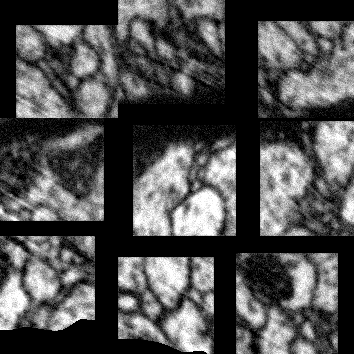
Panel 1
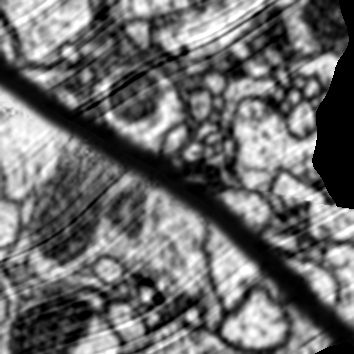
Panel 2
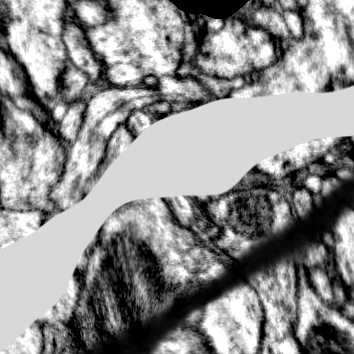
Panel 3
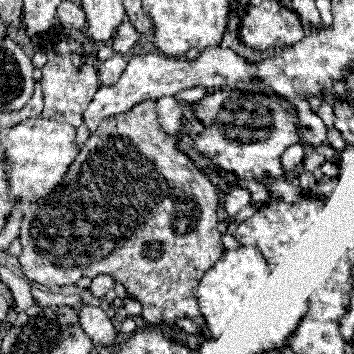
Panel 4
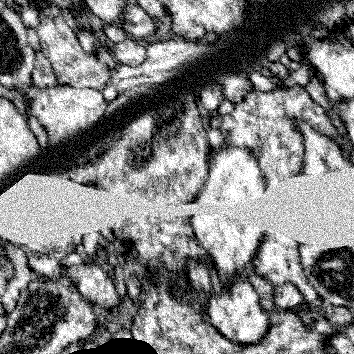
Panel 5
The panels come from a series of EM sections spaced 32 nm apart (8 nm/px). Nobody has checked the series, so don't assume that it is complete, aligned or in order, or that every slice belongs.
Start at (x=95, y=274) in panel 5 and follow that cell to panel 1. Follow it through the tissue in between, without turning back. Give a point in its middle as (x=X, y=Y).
(x=45, y=286)

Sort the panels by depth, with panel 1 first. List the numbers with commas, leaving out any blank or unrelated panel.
1, 2, 3, 4, 5

